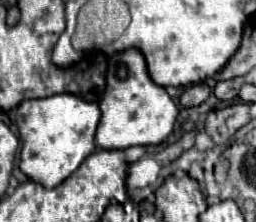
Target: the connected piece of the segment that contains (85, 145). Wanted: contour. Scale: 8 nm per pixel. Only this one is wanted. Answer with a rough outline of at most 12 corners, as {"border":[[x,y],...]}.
{"border":[[71,93],[23,101],[19,169],[57,187],[95,151],[101,111]]}

